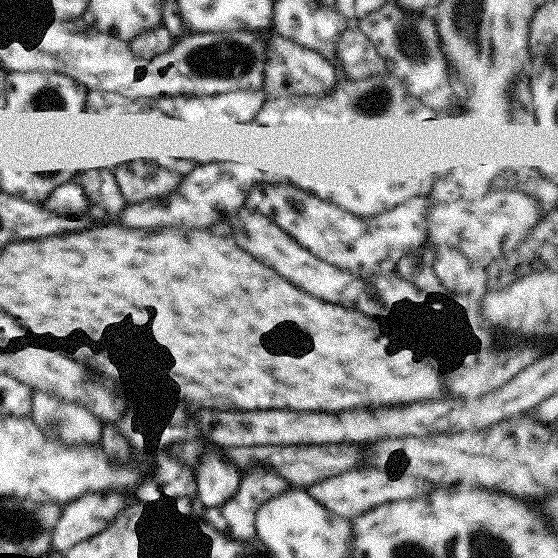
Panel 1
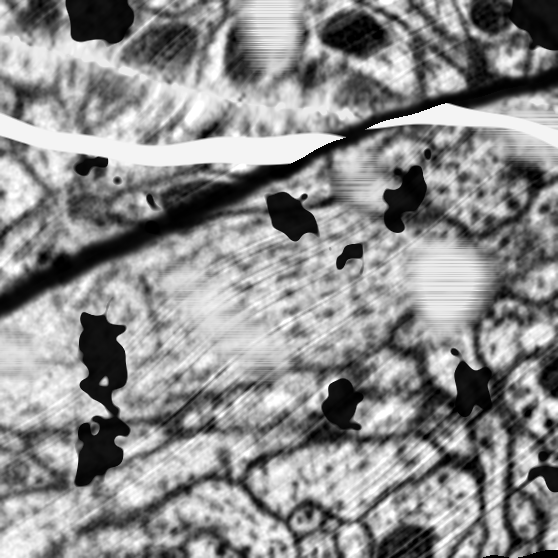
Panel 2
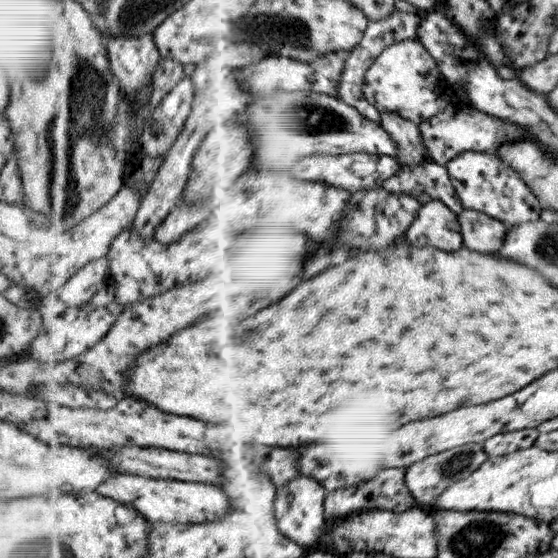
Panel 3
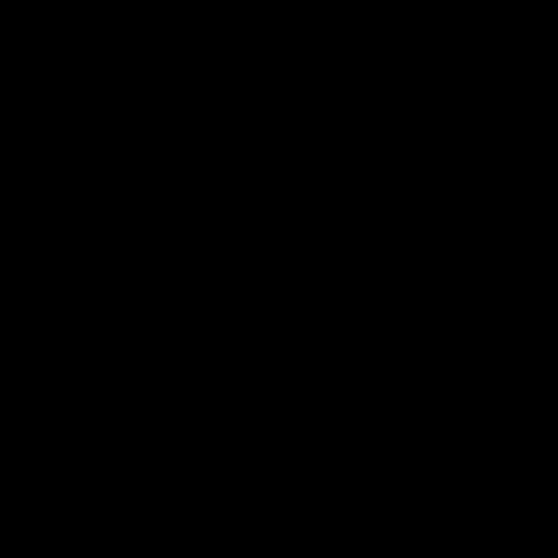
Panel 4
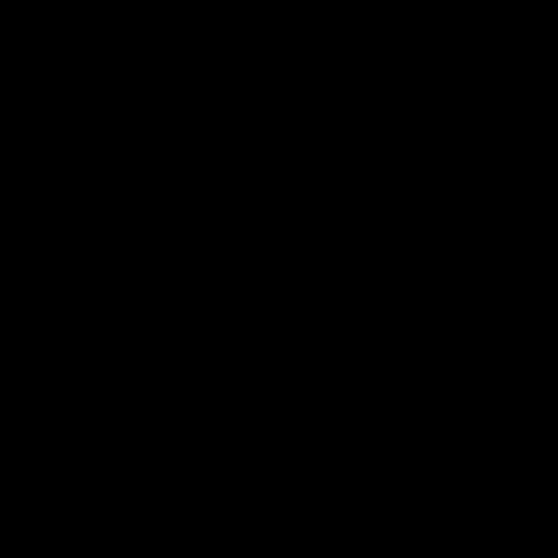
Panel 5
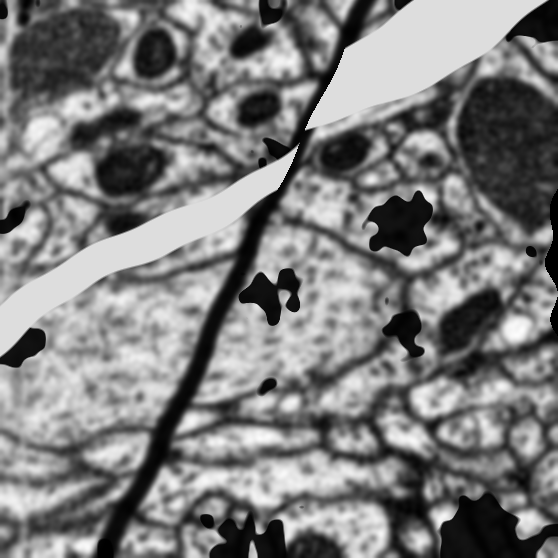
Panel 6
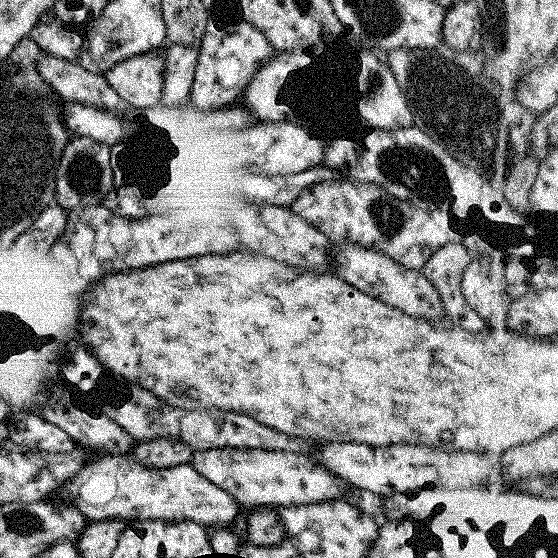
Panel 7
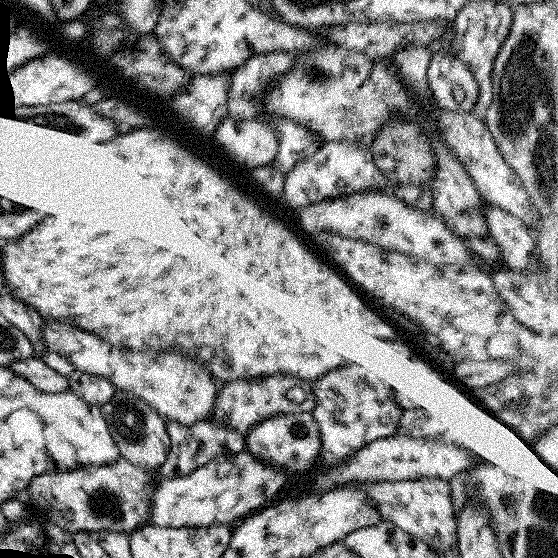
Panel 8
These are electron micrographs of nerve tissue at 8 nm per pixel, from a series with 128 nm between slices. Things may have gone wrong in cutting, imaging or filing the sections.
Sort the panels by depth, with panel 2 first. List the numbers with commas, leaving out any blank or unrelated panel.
2, 6, 7, 1, 3, 8

